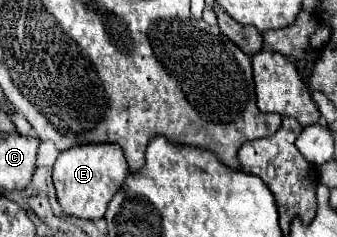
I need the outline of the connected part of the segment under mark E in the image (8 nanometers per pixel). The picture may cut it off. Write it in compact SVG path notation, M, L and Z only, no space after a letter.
M81 144L59 154L53 168L53 184L65 214L97 220L103 218L111 196L119 190L119 186L123 186L123 178L127 174L127 160L117 144Z

